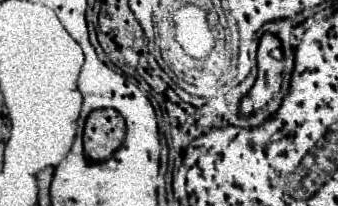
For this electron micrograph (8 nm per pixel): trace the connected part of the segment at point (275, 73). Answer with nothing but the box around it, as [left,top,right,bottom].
[251,34,283,112]

